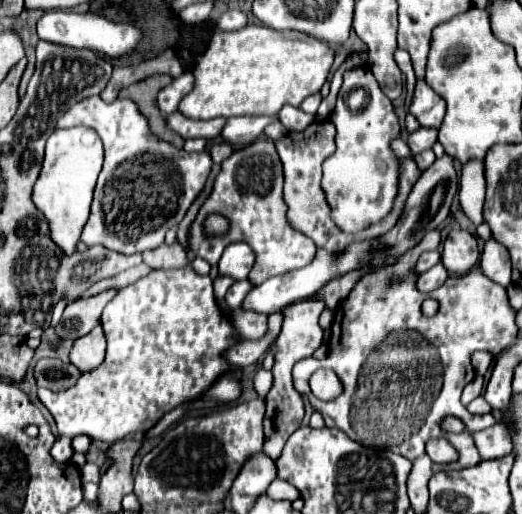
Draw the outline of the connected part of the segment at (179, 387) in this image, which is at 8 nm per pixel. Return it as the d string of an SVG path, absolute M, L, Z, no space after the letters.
M188 264L176 270L154 270L142 280L122 288L114 300L108 302L102 314L102 326L108 338L108 350L104 362L84 372L78 384L64 392L52 392L48 388L38 388L40 402L50 410L56 420L60 438L54 442L50 454L58 462L70 462L72 438L78 434L92 436L94 440L104 440L108 444L122 440L128 434L148 432L166 412L174 410L184 402L192 402L204 396L210 386L226 372L238 370L224 360L224 352L240 342L230 316L218 306L212 290L212 278L200 276Z

